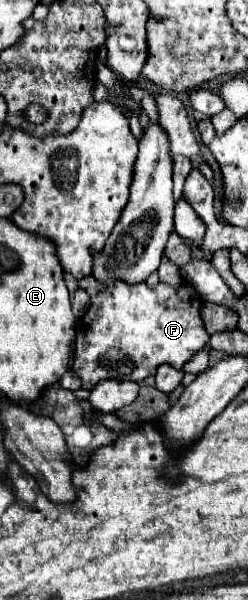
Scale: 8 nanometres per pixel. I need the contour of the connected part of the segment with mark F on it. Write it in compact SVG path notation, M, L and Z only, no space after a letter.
M92 276L82 278L78 284L92 300L88 312L78 322L72 366L86 390L92 390L104 378L140 382L154 376L160 364L182 368L194 354L204 350L210 338L200 318L200 294L186 282L180 290L168 284L158 284L154 290L146 284L128 286L126 282L106 286Z

